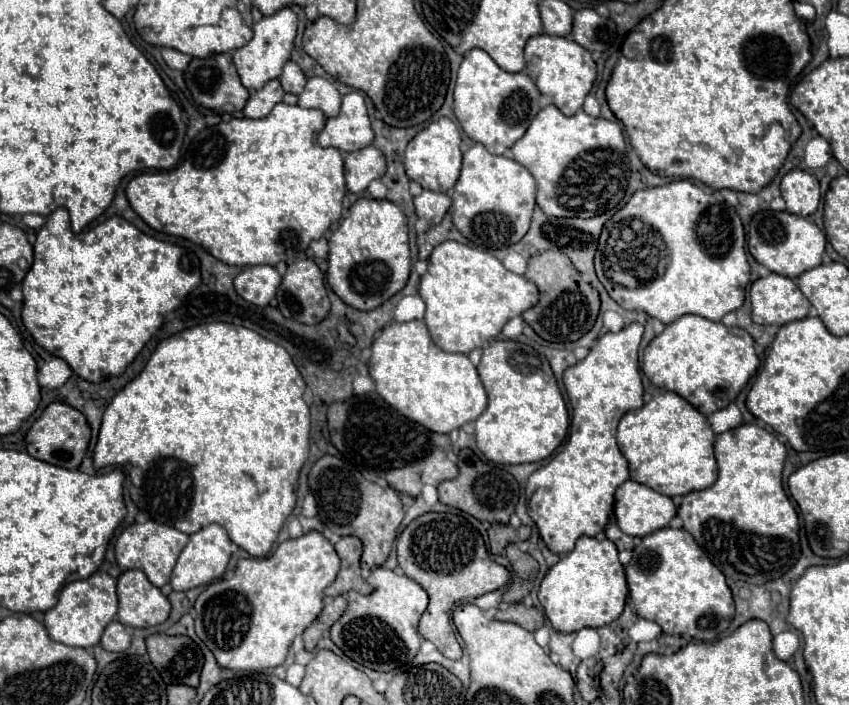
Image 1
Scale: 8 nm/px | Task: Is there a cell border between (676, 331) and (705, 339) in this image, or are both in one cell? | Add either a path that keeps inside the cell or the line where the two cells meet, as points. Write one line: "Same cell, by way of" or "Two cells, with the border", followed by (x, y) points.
Same cell, by way of (685, 336)

